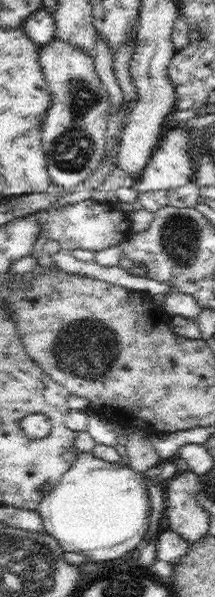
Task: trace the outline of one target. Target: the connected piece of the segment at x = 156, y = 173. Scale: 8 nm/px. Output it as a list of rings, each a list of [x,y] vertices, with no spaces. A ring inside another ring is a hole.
[[[181,128],[165,131],[164,138],[140,181],[135,183],[139,192],[174,190],[189,184],[197,176],[193,156],[189,152],[191,136]]]

